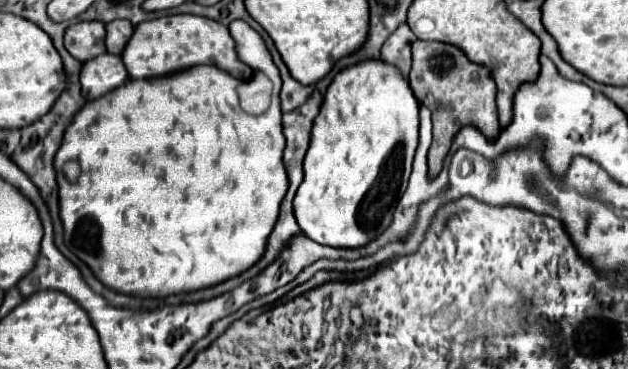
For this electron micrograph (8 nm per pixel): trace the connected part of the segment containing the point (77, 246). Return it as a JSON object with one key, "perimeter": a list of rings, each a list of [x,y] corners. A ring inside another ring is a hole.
{"perimeter":[[[232,21],[230,23],[230,33],[236,41],[236,53],[238,59],[252,65],[254,71],[262,71],[268,75],[268,79],[274,83],[274,95],[272,95],[272,105],[266,113],[262,115],[248,115],[240,109],[238,103],[238,93],[236,93],[236,79],[216,67],[216,65],[194,65],[164,77],[154,77],[154,79],[130,79],[124,85],[112,89],[110,93],[88,101],[72,119],[72,123],[66,127],[62,145],[54,157],[54,169],[56,169],[56,179],[60,187],[60,219],[64,225],[64,241],[72,253],[76,253],[92,271],[94,275],[110,289],[118,293],[128,293],[128,295],[140,295],[140,297],[166,297],[182,291],[194,291],[202,289],[214,283],[220,283],[224,279],[230,279],[248,267],[252,267],[264,253],[266,249],[266,239],[278,219],[280,203],[286,195],[288,179],[286,179],[286,169],[282,167],[282,151],[284,151],[284,135],[282,135],[282,111],[280,111],[280,75],[278,67],[272,61],[270,51],[266,49],[264,39],[244,21]],[[66,161],[78,161],[80,165],[80,175],[76,181],[68,181],[62,167]]]}

